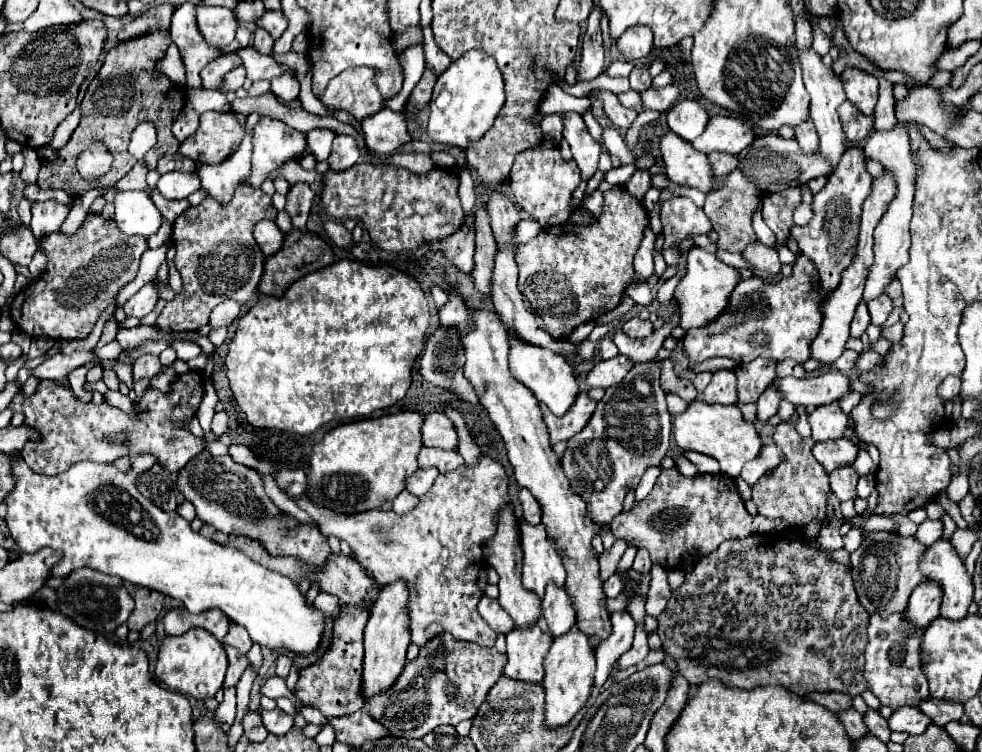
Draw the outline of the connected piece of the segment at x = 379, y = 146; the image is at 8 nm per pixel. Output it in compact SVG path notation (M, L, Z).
M388 108L380 110L370 118L364 118L362 128L370 152L380 158L390 156L396 148L412 140L406 124L406 116L402 112L392 112Z

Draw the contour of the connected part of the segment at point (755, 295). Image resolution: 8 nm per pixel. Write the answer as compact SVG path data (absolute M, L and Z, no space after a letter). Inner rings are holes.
M800 254L794 266L794 274L790 278L780 280L778 284L768 284L758 276L742 280L734 288L726 312L716 322L712 322L706 328L688 330L686 338L682 340L688 358L692 362L704 362L706 358L724 356L734 360L736 364L752 362L758 356L772 360L792 358L798 364L810 360L810 342L814 342L822 320L818 302L824 300L824 292L814 290L810 286L810 276L818 280L814 264ZM758 330L764 330L770 336L772 342L768 346L754 348L750 344L750 336Z

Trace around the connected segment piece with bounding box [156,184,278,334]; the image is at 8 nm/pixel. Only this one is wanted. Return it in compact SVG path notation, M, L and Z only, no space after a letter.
M242 184L226 206L208 196L200 206L182 212L174 222L172 242L176 246L174 264L184 280L184 294L166 304L156 328L164 334L200 330L220 302L236 300L246 304L256 294L264 270L264 256L254 242L252 228L264 218L276 220L276 214L272 198L250 184Z

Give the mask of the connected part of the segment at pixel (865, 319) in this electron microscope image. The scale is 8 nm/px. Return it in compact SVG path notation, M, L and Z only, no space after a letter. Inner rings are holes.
M860 302L858 310L856 310L856 314L854 314L854 320L852 320L852 324L850 324L850 336L854 336L854 338L860 338L860 336L866 332L868 324L870 324L868 306L866 306L864 302Z

